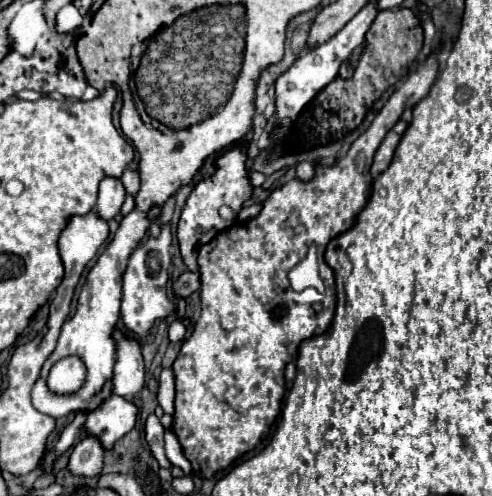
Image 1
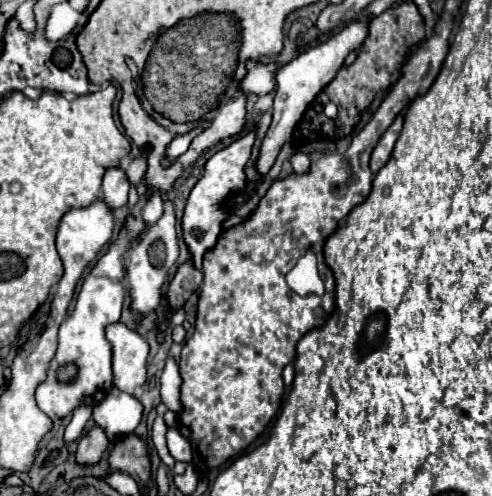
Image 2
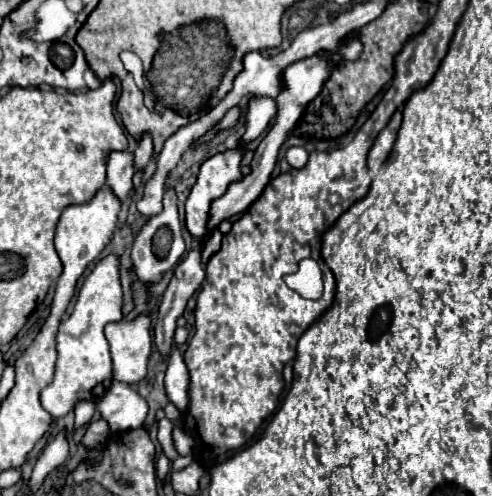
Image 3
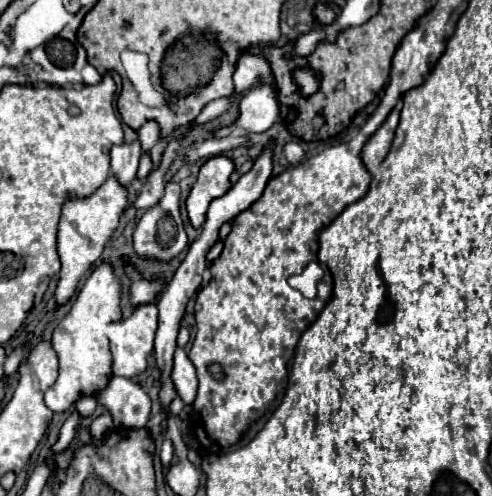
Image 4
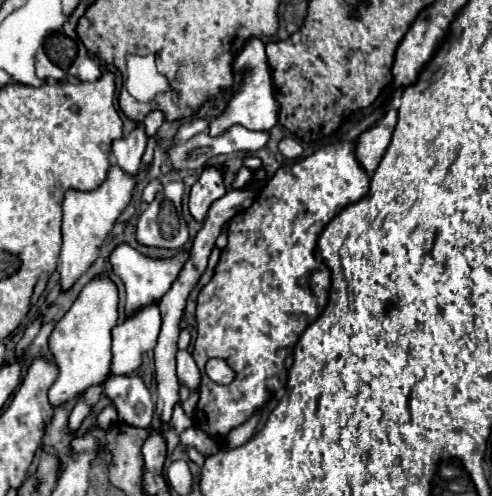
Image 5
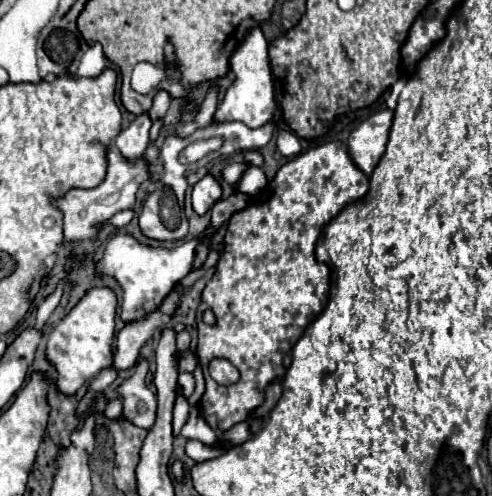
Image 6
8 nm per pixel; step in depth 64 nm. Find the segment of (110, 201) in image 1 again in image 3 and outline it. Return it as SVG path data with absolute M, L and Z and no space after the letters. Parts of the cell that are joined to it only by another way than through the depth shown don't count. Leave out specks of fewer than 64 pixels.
M112 152L108 160L108 172L106 172L106 186L112 190L112 194L124 202L128 192L132 190L132 154L130 152Z

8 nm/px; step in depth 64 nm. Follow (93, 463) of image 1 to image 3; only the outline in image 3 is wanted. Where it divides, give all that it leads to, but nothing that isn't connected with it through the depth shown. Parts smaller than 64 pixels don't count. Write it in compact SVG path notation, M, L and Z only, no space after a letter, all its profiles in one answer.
M96 420L88 426L84 438L82 438L82 444L86 450L92 450L92 448L100 448L102 444L106 444L110 432L108 432L108 424L104 424L104 420Z

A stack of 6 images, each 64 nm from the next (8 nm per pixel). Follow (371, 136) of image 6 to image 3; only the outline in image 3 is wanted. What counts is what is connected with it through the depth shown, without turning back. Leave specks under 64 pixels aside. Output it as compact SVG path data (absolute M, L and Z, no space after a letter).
M396 112L392 116L392 120L388 122L388 126L378 134L378 138L376 138L376 142L374 142L374 146L372 146L370 154L368 154L368 168L370 170L378 170L384 164L384 160L388 158L388 154L390 154L390 150L394 146L400 122L402 122L402 114Z

